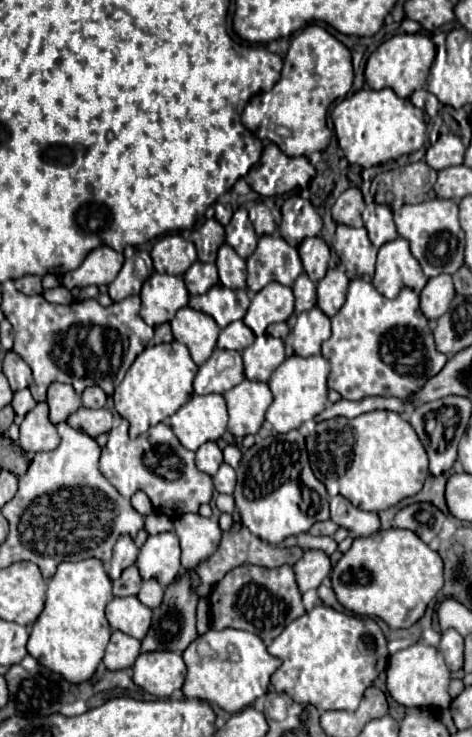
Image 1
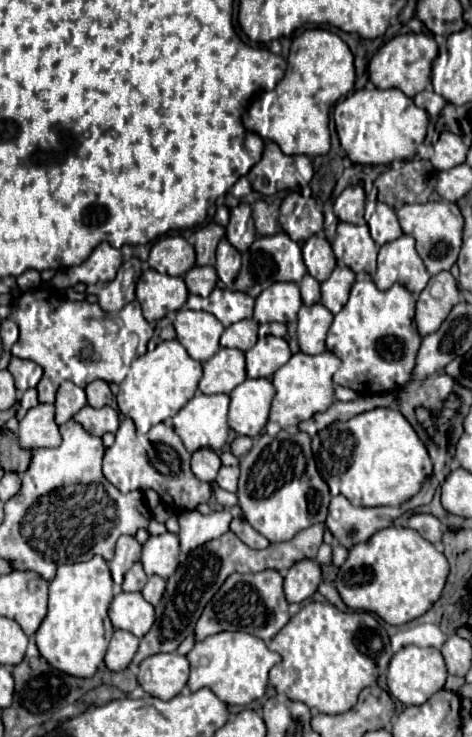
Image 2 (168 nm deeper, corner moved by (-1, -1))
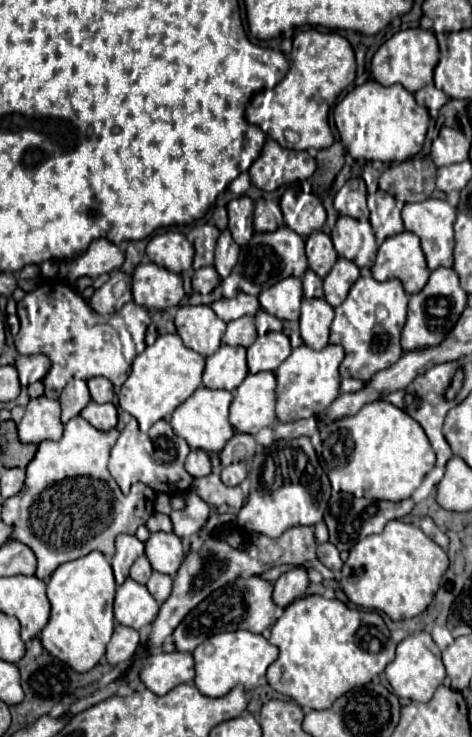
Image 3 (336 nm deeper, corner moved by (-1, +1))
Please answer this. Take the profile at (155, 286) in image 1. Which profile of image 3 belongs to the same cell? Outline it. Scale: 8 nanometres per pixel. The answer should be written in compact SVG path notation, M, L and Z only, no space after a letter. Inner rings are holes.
M150 262L138 264L132 274L132 296L136 304L148 310L174 308L184 298L182 276Z

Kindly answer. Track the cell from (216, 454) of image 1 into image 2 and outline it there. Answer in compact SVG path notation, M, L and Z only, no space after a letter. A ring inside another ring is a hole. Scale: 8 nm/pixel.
M202 448L202 450L196 450L192 454L192 472L198 480L204 480L204 482L212 482L220 470L220 456L210 450L210 448Z

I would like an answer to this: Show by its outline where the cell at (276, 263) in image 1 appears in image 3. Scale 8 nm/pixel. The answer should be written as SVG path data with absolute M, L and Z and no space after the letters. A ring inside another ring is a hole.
M280 226L276 232L270 232L270 234L254 234L252 240L242 246L242 252L240 252L240 258L238 258L238 264L232 268L232 274L228 278L222 280L222 284L208 296L202 296L200 294L194 294L190 298L190 304L210 304L214 302L216 298L224 296L224 298L232 298L236 296L238 292L246 292L246 294L260 294L262 290L274 286L276 282L288 278L288 276L302 276L308 268L308 262L306 262L306 254L304 254L304 238L298 236L294 230L290 230L288 226Z

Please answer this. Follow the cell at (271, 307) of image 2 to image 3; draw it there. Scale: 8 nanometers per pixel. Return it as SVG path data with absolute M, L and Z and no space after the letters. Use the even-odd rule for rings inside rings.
M286 278L264 290L260 296L260 308L280 320L298 320L302 302L302 282L300 278Z

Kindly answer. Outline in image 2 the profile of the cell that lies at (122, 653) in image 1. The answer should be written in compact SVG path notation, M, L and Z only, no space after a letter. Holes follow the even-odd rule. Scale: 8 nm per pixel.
M114 630L108 650L106 650L106 658L104 658L108 670L112 672L126 670L138 650L138 642L140 640L134 634L124 632L124 630Z

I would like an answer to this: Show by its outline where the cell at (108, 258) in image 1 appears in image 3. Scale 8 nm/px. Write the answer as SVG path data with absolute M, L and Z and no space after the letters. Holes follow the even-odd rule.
M98 238L90 244L90 248L74 260L66 260L60 264L62 280L74 284L80 276L98 278L100 274L110 274L118 270L124 262L124 254L116 244L106 238Z

